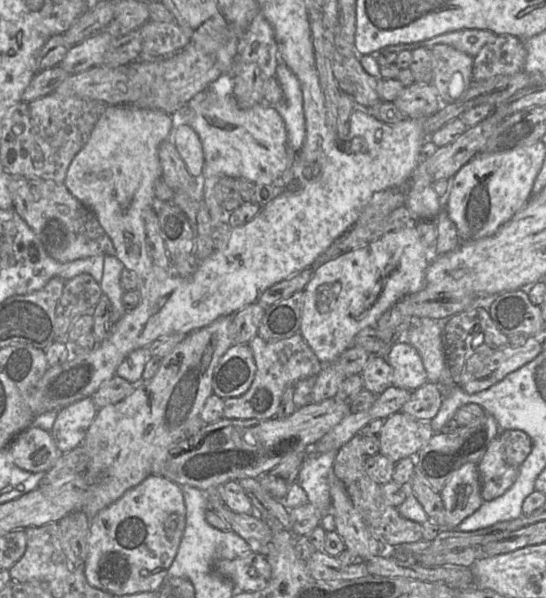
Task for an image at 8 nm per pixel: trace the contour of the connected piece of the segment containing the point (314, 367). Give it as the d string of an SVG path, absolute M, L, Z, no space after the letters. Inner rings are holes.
M300 332L278 341L265 341L256 335L248 344L253 352L256 373L252 384L243 395L224 399L224 418L273 418L285 388L288 385L294 385L300 379L317 376L324 366Z

